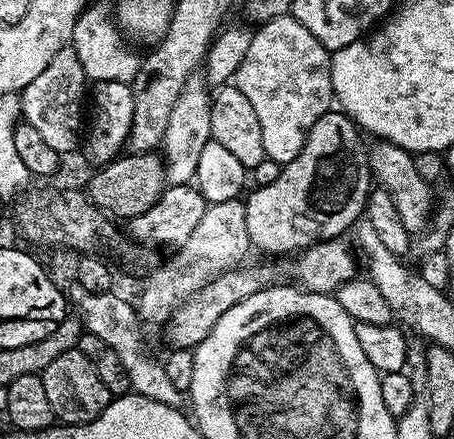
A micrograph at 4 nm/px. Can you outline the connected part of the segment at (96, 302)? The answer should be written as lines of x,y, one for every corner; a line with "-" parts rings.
82,290
75,291
75,301
73,303
79,306
77,311
78,318
83,320
83,326
86,334
101,337
101,341
105,341
105,345
109,345
109,349
113,349
113,353
117,353
117,357
121,357
121,365
125,365
125,373
129,373
129,381
131,382
131,391
136,395
144,395
153,401
161,401
161,405
169,405
170,407
182,408
185,403
184,392
179,391
171,383
168,375
165,374
162,362
147,352
147,347
143,344
143,339
139,336
140,324
137,322
137,311
134,306
131,307
122,299
121,296
115,295
114,290
103,293
89,293

